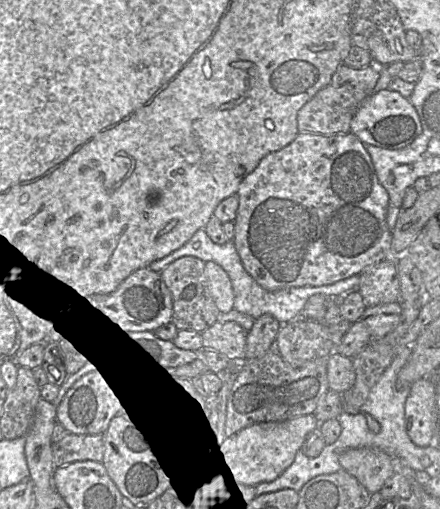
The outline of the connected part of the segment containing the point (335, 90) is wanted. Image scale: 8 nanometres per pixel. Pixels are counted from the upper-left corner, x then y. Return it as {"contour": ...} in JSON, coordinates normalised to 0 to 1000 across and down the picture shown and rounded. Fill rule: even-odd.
{"contour":[[[775,126],[755,149],[750,163],[680,216],[675,226],[677,257],[732,265],[795,259],[800,232],[823,202],[848,183],[861,149],[861,130],[848,126],[820,136]]]}

